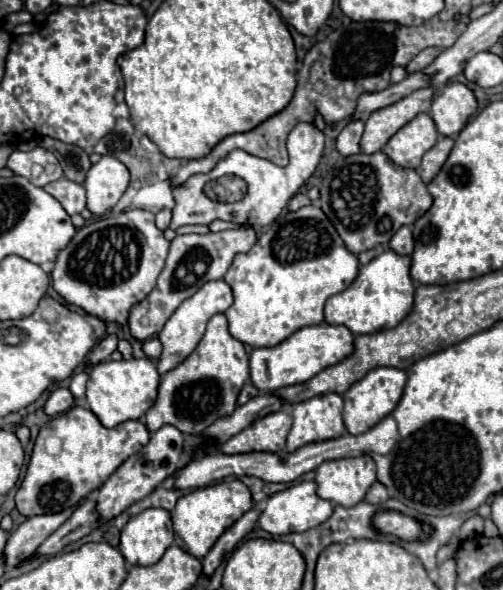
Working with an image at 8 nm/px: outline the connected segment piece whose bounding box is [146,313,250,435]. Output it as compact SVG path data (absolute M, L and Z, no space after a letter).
M218 313L208 321L206 333L192 355L162 377L156 403L146 413L146 427L150 433L162 425L174 425L186 435L202 433L208 425L212 425L212 421L232 413L236 397L248 379L248 353L244 345L230 335L226 317Z

